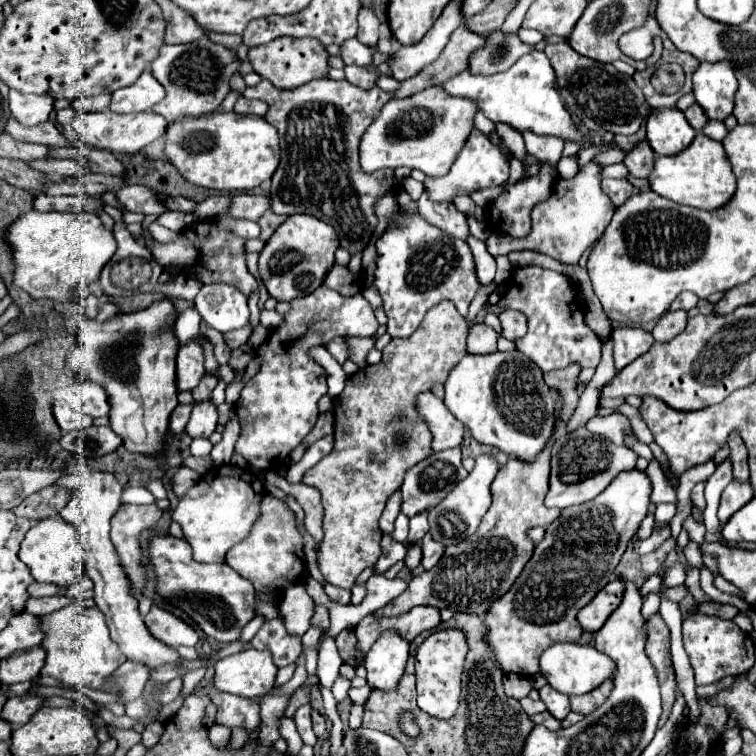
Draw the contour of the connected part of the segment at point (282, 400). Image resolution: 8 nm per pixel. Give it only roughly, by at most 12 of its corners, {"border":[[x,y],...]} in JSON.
{"border":[[362,294],[292,300],[234,404],[236,452],[284,464],[318,418],[336,336],[374,336]]}

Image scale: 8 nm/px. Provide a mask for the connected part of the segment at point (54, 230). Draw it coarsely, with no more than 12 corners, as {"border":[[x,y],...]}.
{"border":[[20,214],[12,284],[68,300],[116,250],[96,214]]}

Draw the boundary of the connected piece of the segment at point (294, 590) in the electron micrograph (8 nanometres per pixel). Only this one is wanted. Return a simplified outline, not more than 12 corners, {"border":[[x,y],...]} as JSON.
{"border":[[304,584],[290,586],[280,605],[290,636],[312,626],[314,600]]}

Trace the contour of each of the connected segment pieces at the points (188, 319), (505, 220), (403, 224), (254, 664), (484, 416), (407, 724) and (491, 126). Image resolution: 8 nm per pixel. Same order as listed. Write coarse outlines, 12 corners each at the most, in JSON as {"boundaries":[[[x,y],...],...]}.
{"boundaries":[[[194,306],[176,320],[180,344],[198,334],[202,318]],[[554,170],[508,186],[488,208],[496,228],[524,238],[532,208],[550,196]],[[420,214],[378,240],[374,286],[406,338],[478,290],[470,246]],[[246,648],[214,668],[214,686],[242,698],[268,694],[272,656]],[[516,352],[466,354],[446,408],[480,444],[534,462],[556,396]],[[410,712],[400,716],[400,726],[408,736],[418,735],[418,725]],[[481,111],[474,117],[474,126],[486,135],[496,129],[496,125]]]}

